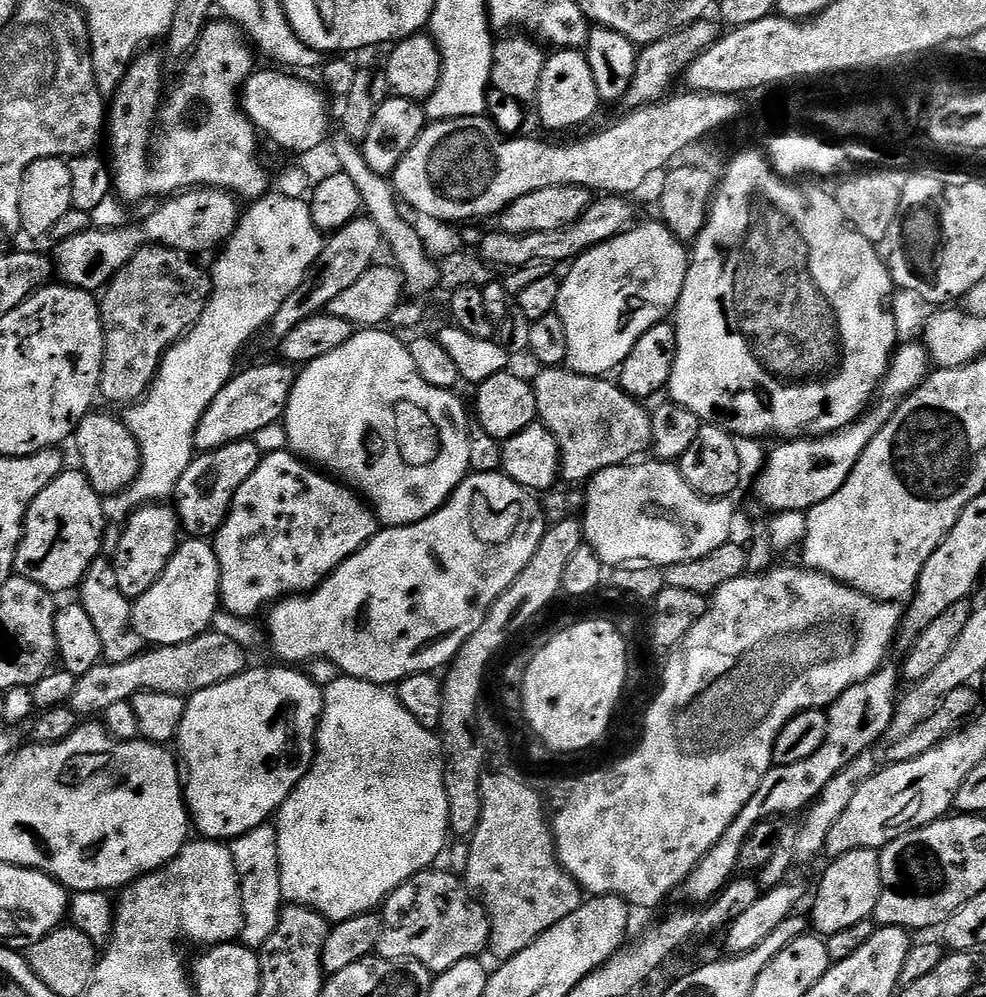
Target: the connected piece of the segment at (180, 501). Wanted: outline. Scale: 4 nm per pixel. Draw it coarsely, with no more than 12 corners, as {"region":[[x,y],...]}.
{"region":[[252,438],[201,452],[174,493],[181,529],[212,538],[262,453]]}

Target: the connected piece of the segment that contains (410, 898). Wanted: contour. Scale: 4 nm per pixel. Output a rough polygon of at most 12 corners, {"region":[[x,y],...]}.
{"region":[[425,870],[382,905],[375,955],[439,974],[488,948],[459,875]]}

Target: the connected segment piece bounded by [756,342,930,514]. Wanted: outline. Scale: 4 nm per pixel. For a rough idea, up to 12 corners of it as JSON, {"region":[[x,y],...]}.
{"region":[[901,343],[864,415],[834,434],[777,443],[756,488],[769,513],[838,494],[858,458],[930,375]]}

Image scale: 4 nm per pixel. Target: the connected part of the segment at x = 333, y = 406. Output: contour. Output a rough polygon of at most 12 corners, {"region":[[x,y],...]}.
{"region":[[407,343],[303,365],[287,447],[389,528],[470,472],[470,412]]}

